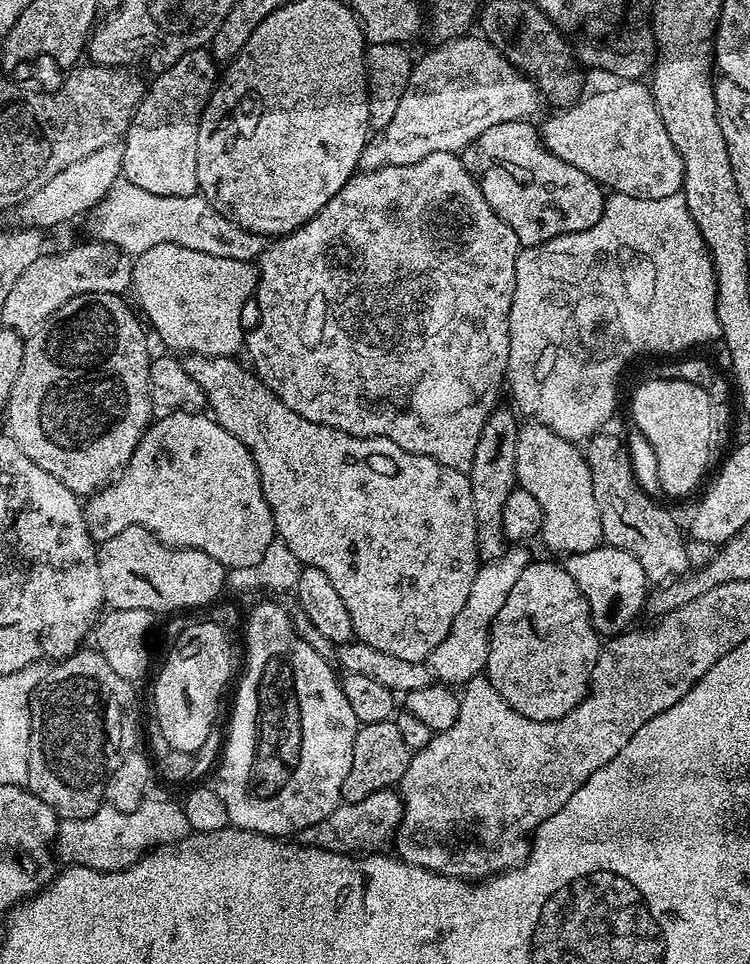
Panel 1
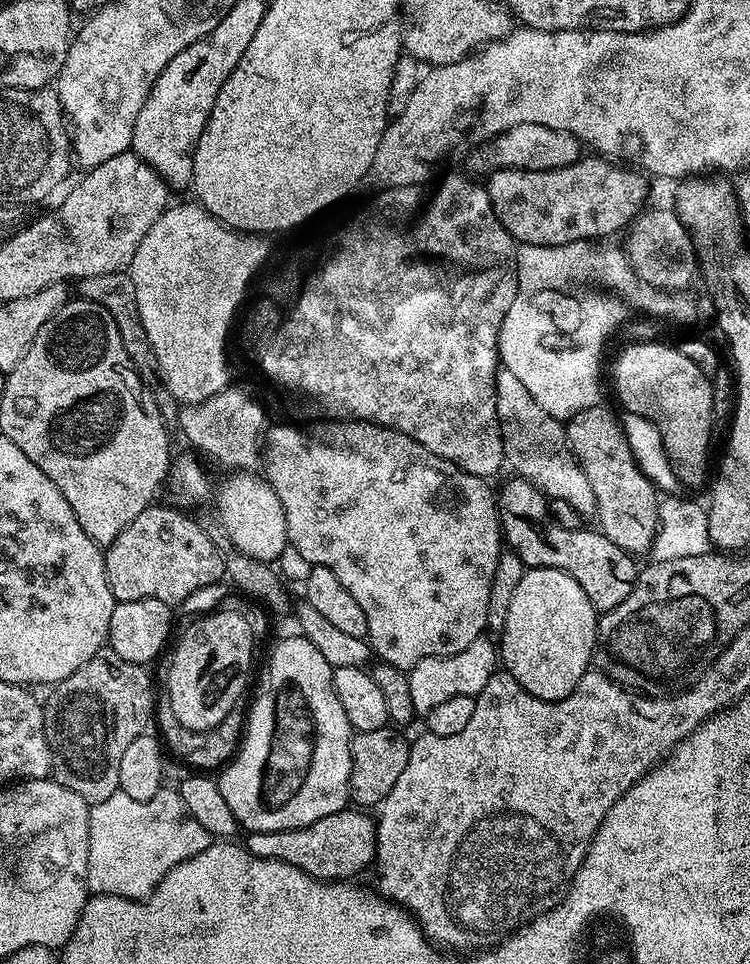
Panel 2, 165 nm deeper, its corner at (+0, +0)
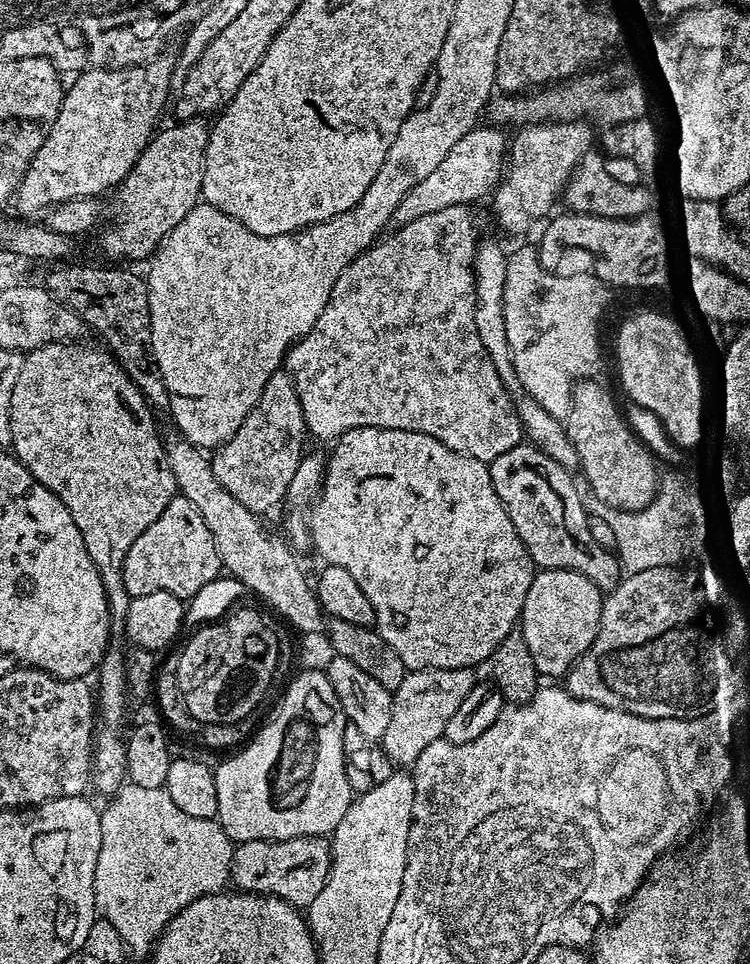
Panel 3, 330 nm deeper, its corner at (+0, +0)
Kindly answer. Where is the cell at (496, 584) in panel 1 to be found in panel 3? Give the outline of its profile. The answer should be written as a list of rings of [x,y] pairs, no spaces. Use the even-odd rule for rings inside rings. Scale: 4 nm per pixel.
[[[422,668],[409,671],[402,678],[402,682],[392,692],[392,705],[390,706],[390,724],[386,726],[386,734],[382,741],[384,752],[396,763],[396,766],[411,766],[430,746],[430,742],[441,739],[446,730],[446,722],[450,722],[450,714],[458,710],[462,698],[477,684],[477,677],[470,668]]]

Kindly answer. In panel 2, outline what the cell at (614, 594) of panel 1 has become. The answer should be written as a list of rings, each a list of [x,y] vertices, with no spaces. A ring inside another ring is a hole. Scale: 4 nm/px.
[[[517,474],[512,478],[498,488],[500,526],[503,543],[515,556],[522,558],[525,569],[557,568],[570,574],[570,578],[586,590],[586,598],[590,598],[600,614],[626,602],[626,594],[634,590],[638,571],[638,564],[632,561],[635,560],[633,553],[623,552],[599,530],[587,532],[584,526],[578,530],[566,530],[552,518],[550,500],[543,492]]]

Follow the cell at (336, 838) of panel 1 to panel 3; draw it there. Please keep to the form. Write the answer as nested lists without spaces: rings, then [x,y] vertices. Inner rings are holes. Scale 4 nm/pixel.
[[[318,836],[236,844],[232,850],[230,880],[239,891],[255,892],[258,896],[277,896],[293,908],[304,910],[310,902],[314,902],[318,890],[322,890],[331,857],[329,841]]]

